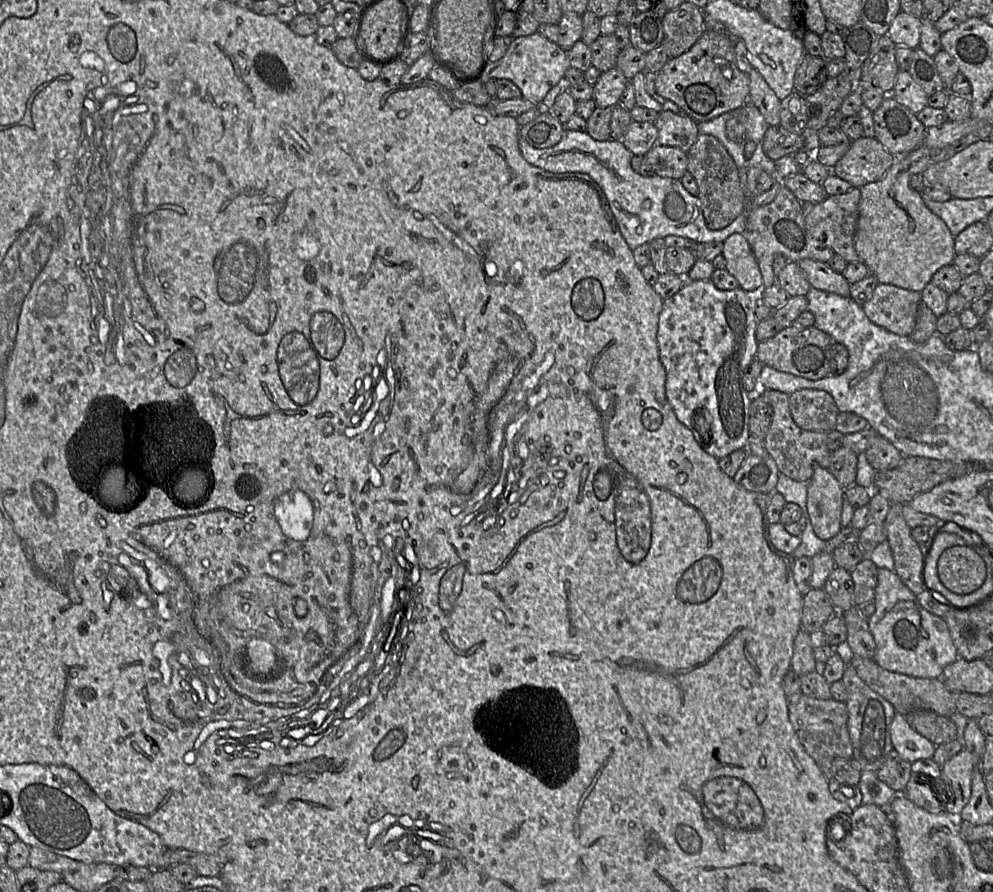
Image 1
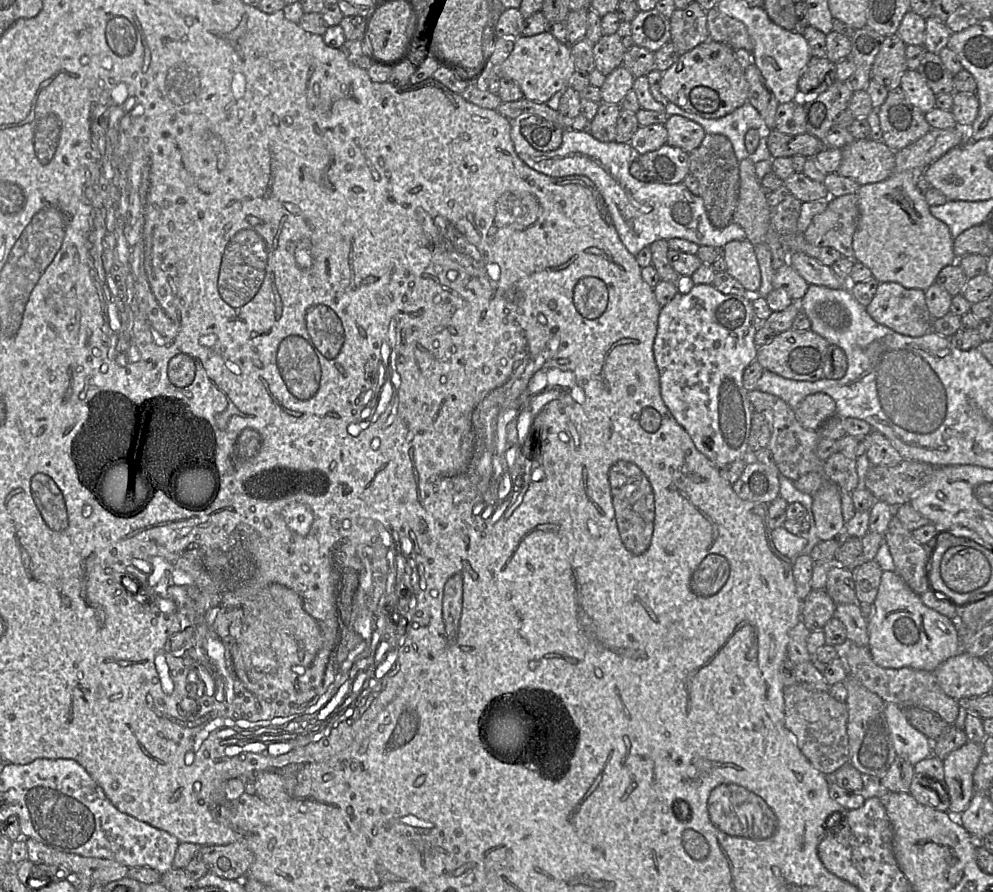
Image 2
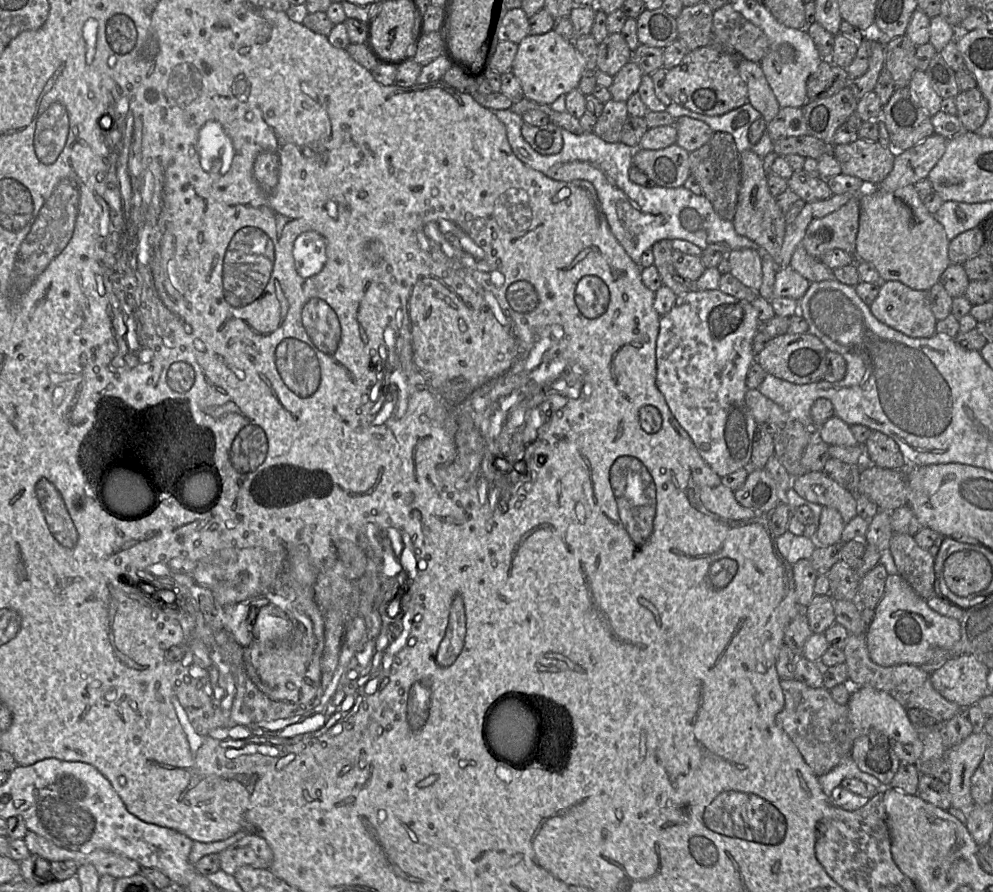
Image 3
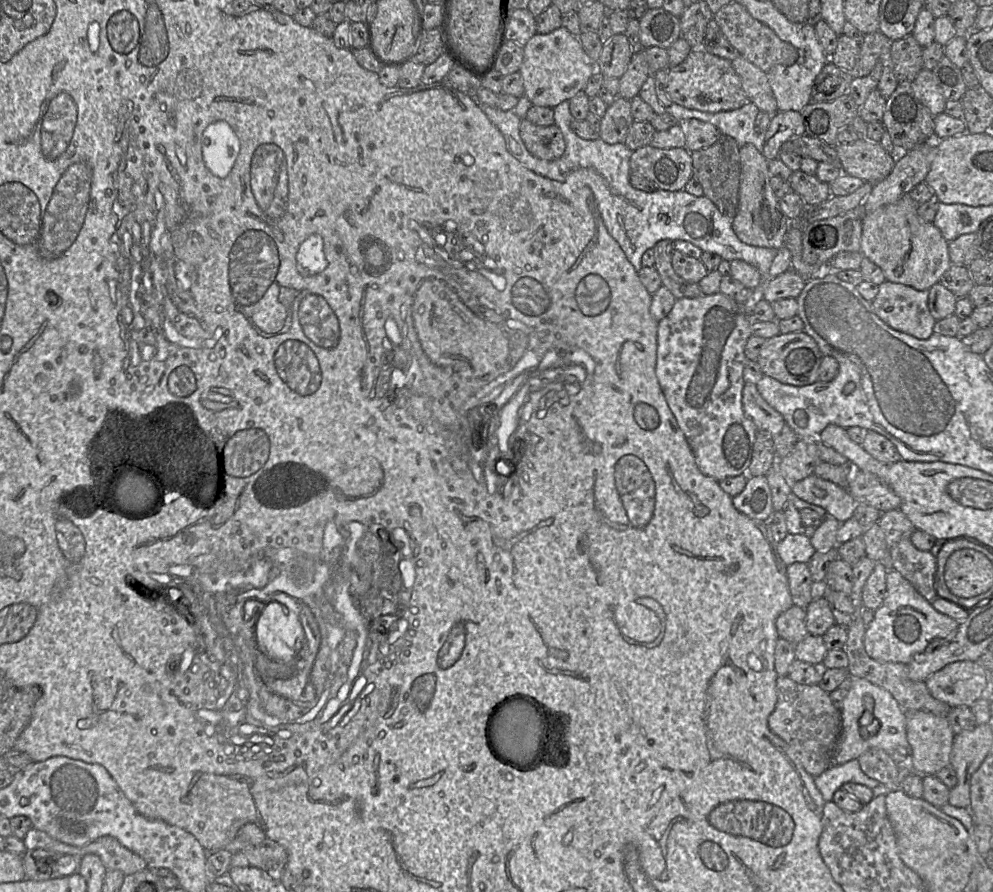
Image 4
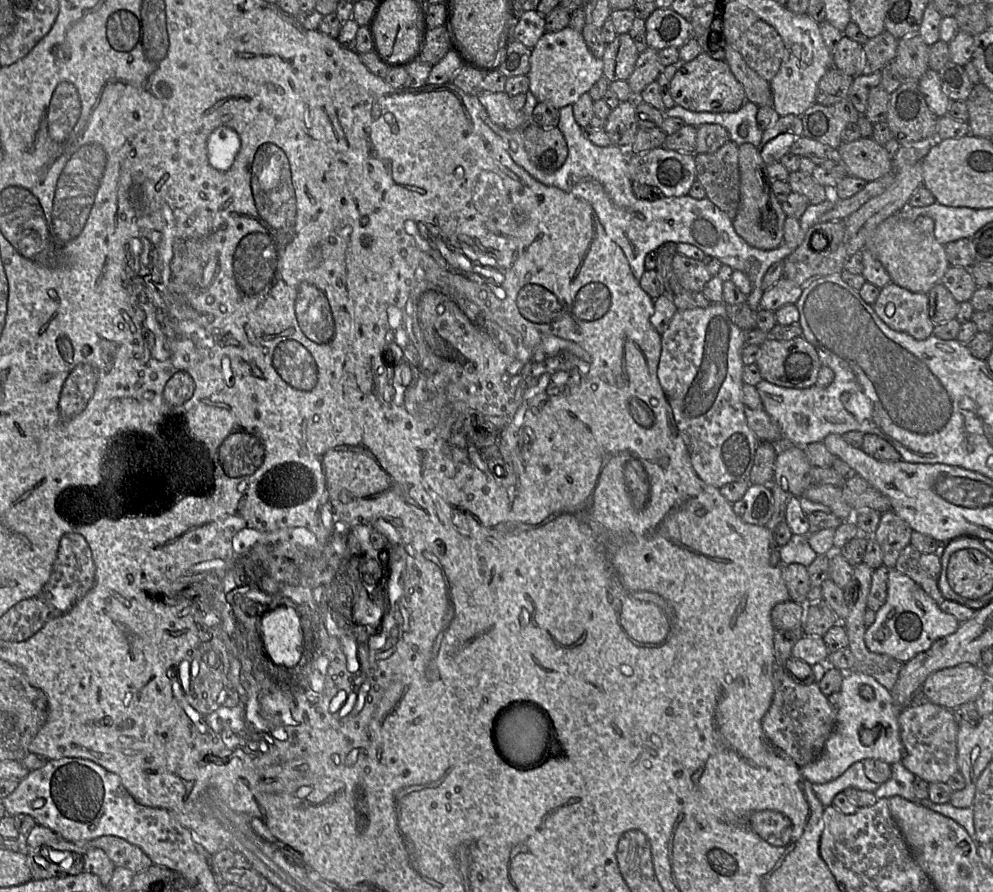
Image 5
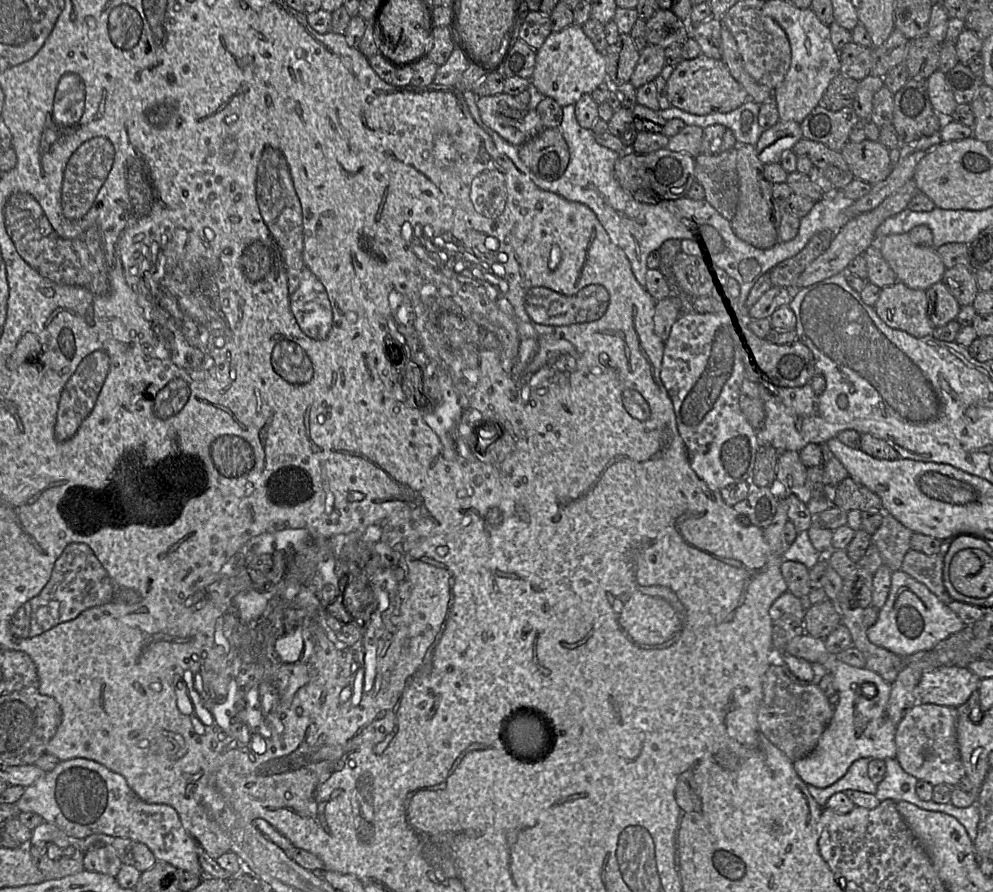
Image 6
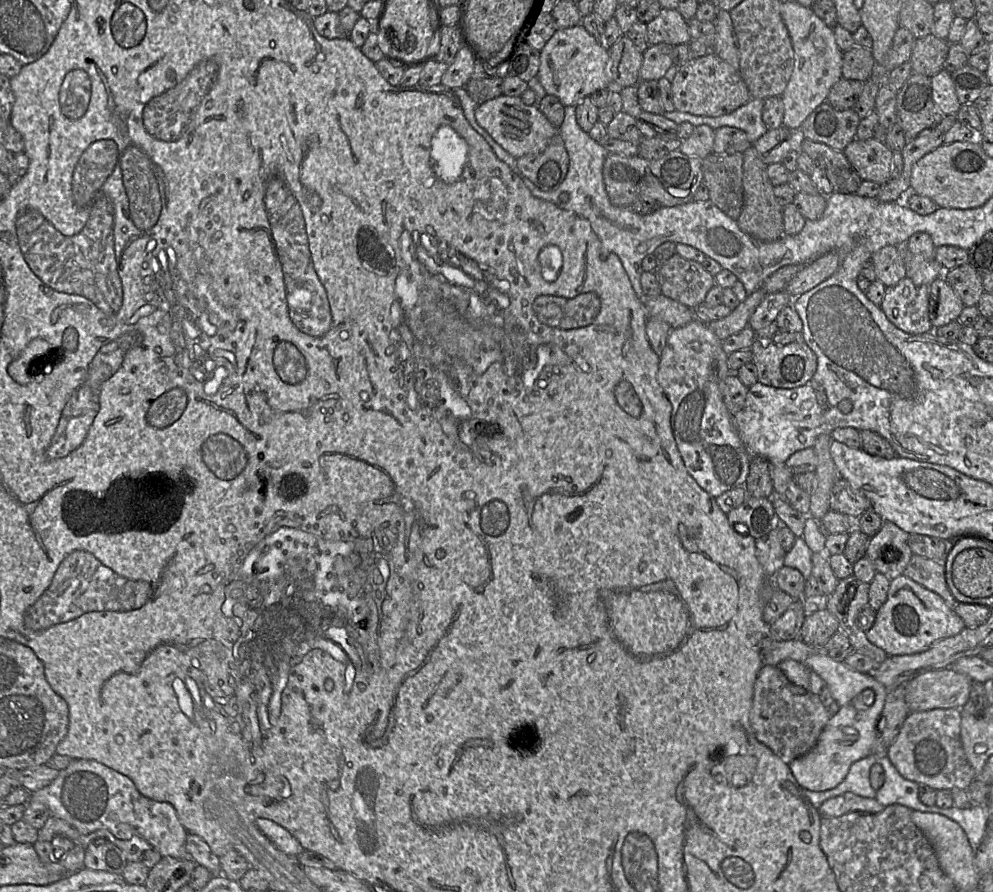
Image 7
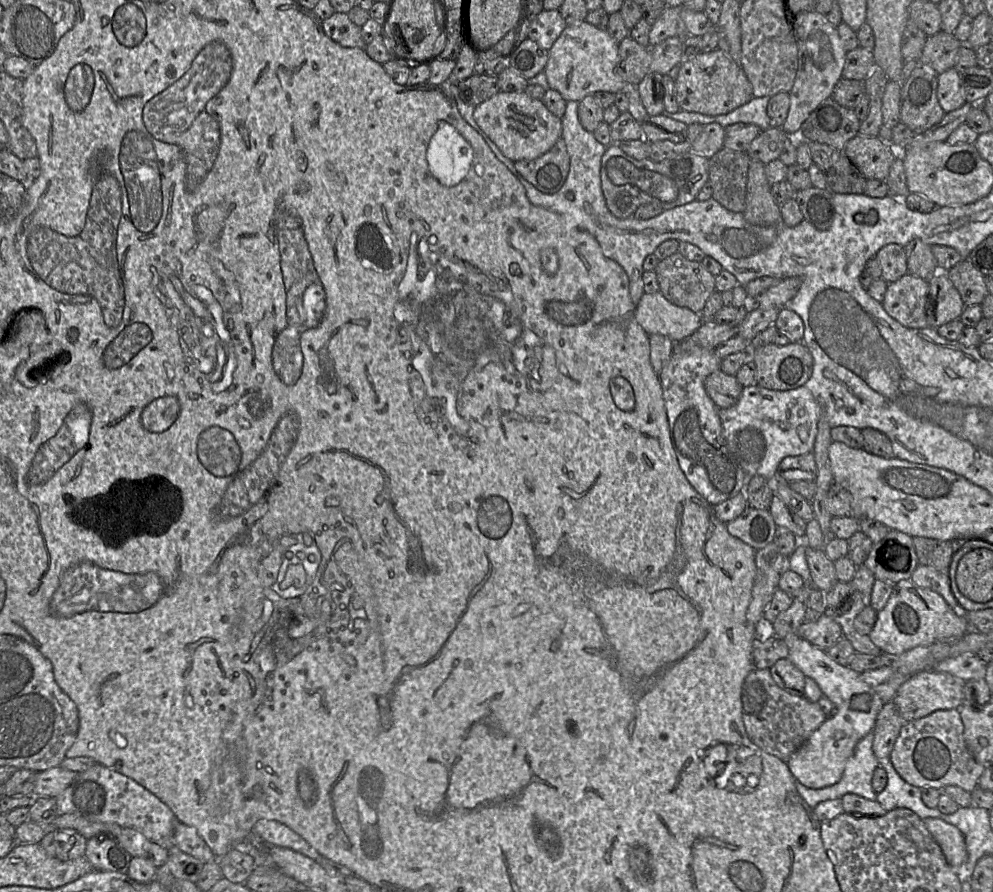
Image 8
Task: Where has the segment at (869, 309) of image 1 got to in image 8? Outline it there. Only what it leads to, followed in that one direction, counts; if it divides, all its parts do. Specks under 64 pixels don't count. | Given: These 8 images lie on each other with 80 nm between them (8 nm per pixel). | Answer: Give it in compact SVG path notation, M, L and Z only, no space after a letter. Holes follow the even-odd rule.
M909 273L895 282L888 283L884 300L885 311L907 328L925 328L926 303L929 291L928 279Z

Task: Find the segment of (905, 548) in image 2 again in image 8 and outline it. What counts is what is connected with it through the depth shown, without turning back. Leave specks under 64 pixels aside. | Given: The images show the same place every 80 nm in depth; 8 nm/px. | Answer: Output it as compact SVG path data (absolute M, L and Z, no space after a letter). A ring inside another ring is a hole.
M919 564L912 573L911 580L917 586L938 593L954 611L959 612L962 616L965 617L965 612L970 612L964 611L955 599L950 589L950 579L946 570Z

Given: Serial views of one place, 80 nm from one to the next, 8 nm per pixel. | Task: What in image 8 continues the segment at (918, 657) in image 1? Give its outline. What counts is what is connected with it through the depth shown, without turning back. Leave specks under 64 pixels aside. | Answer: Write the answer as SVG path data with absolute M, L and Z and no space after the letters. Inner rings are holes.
M908 579L893 586L886 605L877 612L875 625L868 636L882 653L897 656L918 646L959 639L969 630L965 617L954 611L942 596Z

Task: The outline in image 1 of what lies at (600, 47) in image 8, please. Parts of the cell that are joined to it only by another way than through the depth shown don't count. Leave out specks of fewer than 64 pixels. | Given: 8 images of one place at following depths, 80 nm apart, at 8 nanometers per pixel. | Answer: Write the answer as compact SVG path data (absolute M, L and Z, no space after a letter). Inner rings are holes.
M537 31L529 36L512 37L508 48L501 56L484 61L480 78L508 79L520 89L522 98L540 105L551 88L563 83L569 67L568 52Z

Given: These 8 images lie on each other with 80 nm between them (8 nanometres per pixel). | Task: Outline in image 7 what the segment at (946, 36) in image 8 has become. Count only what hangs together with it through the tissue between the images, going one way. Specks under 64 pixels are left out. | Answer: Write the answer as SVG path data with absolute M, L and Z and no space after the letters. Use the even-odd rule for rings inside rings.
M934 35L916 39L910 63L913 73L932 77L944 69L950 43Z

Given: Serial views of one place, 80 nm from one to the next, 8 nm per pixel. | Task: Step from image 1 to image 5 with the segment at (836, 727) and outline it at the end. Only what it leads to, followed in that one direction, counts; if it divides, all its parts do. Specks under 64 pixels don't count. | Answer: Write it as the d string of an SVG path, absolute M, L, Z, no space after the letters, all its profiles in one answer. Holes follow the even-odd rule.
M783 667L773 672L774 695L762 719L762 728L773 744L789 755L798 767L815 761L835 727L836 710L830 705L819 685L796 683Z

